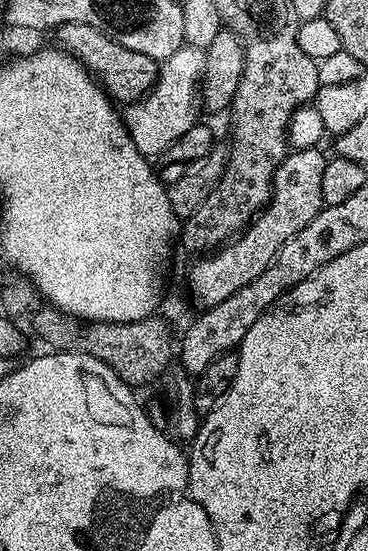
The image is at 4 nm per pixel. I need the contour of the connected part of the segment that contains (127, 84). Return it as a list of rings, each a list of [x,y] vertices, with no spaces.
[[[63,24],[56,29],[55,36],[58,40],[56,43],[71,53],[88,72],[93,73],[97,83],[118,105],[134,104],[153,89],[159,71],[158,61],[147,58],[147,54],[139,54],[139,50],[127,50],[127,46],[119,46],[119,42],[115,42],[109,33],[86,24]]]

